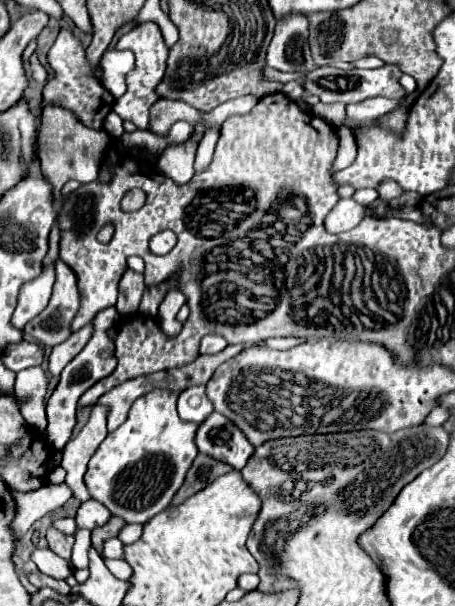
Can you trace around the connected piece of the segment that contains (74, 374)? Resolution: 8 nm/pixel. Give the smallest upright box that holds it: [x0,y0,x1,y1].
[46,306,119,451]

